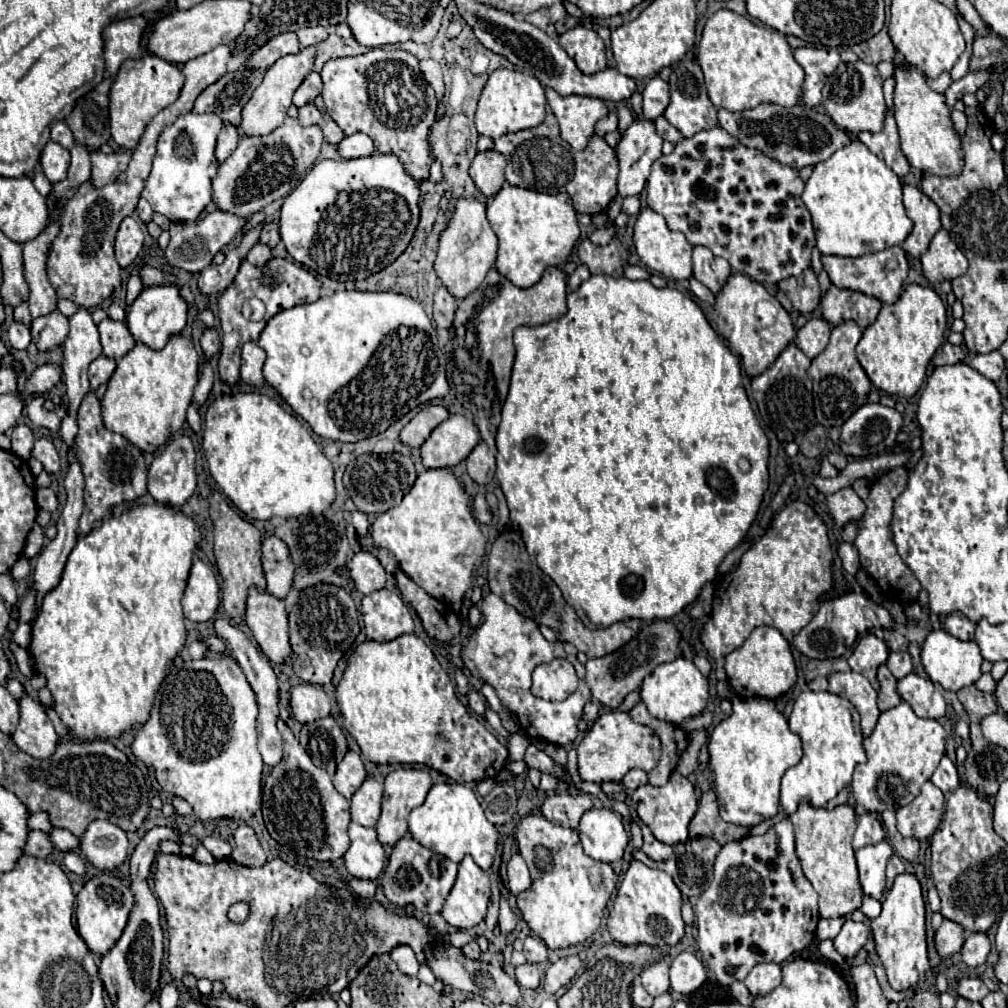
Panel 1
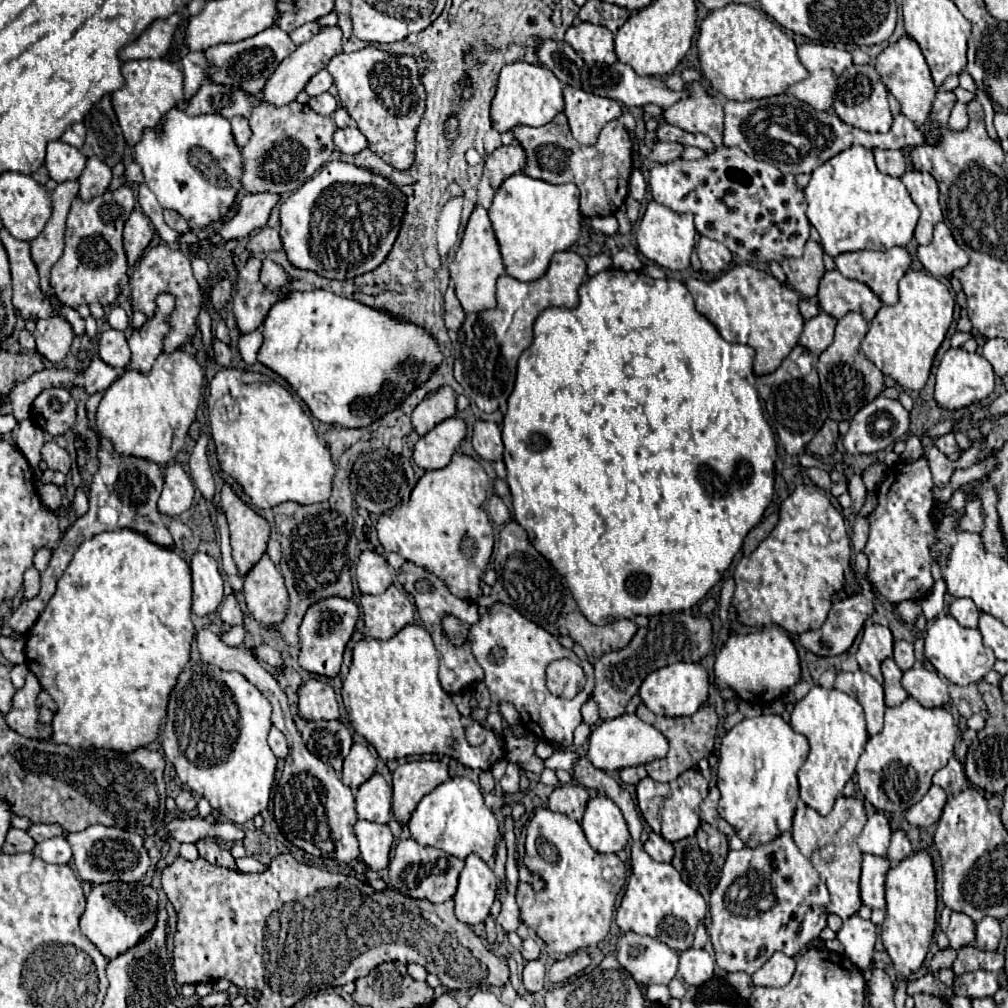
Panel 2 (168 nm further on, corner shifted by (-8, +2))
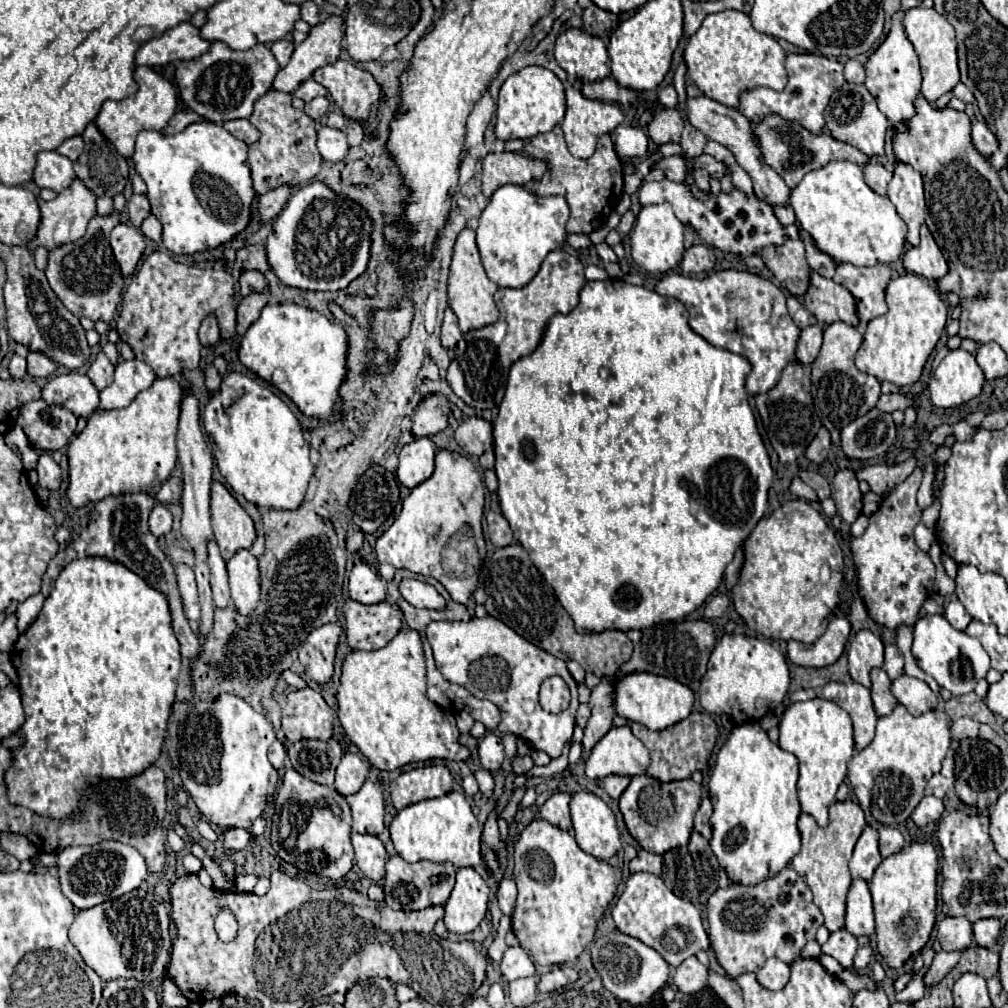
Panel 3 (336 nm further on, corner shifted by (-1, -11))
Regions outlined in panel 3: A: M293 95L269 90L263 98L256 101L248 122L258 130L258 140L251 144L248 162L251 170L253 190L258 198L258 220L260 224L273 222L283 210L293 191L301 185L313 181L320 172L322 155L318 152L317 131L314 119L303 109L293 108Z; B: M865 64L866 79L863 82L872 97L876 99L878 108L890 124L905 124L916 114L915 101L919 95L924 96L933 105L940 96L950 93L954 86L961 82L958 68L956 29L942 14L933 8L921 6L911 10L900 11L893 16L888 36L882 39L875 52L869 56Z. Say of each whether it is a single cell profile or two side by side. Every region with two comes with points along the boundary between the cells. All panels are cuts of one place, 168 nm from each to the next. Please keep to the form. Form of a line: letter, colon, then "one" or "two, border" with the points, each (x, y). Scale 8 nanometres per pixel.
A: two, border (293, 190), (285, 184), (259, 195)
B: two, border (905, 11), (901, 24), (903, 32), (918, 58), (921, 75), (921, 94)

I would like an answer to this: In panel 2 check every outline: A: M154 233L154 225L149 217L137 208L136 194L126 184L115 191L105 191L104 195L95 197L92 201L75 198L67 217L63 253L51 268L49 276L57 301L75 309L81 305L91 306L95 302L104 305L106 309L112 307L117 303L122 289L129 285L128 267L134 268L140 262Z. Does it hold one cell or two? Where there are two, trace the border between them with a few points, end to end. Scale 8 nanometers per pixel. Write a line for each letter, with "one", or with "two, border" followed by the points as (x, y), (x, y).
A: two, border (137, 208), (124, 220), (122, 229), (123, 250), (129, 266)

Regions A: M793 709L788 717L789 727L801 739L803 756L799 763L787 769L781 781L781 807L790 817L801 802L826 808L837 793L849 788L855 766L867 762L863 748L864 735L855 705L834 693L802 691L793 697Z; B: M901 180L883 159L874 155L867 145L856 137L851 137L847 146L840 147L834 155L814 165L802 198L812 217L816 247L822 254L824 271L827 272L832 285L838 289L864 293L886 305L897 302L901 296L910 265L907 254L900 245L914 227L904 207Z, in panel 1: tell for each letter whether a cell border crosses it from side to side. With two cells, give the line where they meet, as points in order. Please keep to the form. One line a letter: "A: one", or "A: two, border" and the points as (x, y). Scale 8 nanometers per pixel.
A: one
B: two, border (899, 246), (894, 244), (875, 252), (854, 257), (838, 254), (822, 255)

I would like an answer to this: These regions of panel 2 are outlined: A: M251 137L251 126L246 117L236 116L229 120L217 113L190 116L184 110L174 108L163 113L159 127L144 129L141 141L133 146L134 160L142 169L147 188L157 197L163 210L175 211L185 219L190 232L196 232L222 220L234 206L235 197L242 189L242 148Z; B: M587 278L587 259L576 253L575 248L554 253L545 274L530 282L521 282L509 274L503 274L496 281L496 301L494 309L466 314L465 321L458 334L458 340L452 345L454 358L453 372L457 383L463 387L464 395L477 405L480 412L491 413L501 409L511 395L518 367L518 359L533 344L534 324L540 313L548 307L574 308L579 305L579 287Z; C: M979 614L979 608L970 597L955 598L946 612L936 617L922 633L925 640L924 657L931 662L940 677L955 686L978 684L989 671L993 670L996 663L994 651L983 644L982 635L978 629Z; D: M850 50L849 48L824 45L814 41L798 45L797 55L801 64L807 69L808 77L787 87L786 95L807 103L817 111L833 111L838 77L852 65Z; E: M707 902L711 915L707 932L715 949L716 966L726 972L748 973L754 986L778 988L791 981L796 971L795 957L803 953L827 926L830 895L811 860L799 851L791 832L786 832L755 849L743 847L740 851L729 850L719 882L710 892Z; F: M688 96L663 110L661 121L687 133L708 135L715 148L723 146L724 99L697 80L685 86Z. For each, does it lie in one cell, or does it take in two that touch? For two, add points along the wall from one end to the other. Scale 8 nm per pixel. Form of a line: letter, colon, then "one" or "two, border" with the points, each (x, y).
A: two, border (230, 120), (229, 124), (235, 143), (241, 148)
B: one
C: two, border (946, 612), (962, 626), (977, 628)
D: one
E: two, border (794, 957), (777, 950), (751, 975)
F: one

